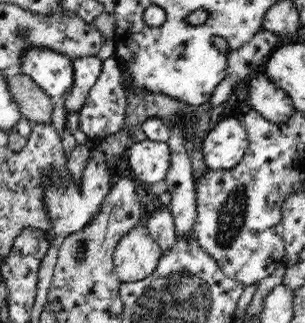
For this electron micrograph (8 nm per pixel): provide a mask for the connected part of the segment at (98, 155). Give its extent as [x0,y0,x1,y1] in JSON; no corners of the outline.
[45,151,112,239]

